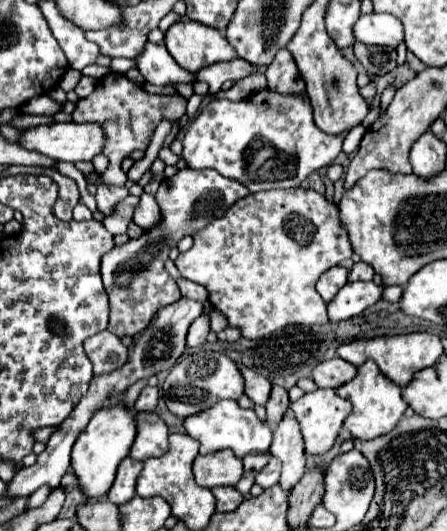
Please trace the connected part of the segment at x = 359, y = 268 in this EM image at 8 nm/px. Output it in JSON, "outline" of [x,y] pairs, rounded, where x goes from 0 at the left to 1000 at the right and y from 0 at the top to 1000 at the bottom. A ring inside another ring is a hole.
{"outline":[[[801,492],[801,495],[792,495],[792,503],[779,518],[779,529],[828,529],[832,522],[837,522],[837,507],[823,495]]]}

